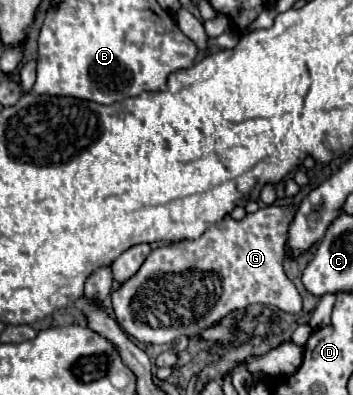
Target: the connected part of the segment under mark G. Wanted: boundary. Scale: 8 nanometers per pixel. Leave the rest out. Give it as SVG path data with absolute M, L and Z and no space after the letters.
M264 205L256 213L246 213L246 217L240 221L232 219L232 215L226 215L222 221L210 225L198 239L180 239L154 249L138 273L124 281L110 295L118 325L136 341L170 343L180 337L190 337L208 325L214 325L232 309L246 309L254 303L264 303L284 313L300 313L302 297L282 269L286 233L292 217L292 205Z

